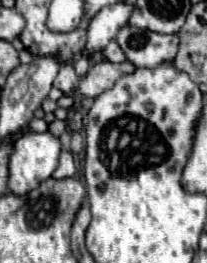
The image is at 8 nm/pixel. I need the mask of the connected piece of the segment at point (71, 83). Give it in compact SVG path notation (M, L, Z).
M62 65L56 81L54 81L54 87L58 87L62 93L70 93L78 83L78 75L74 73L74 69L70 69L70 65Z

